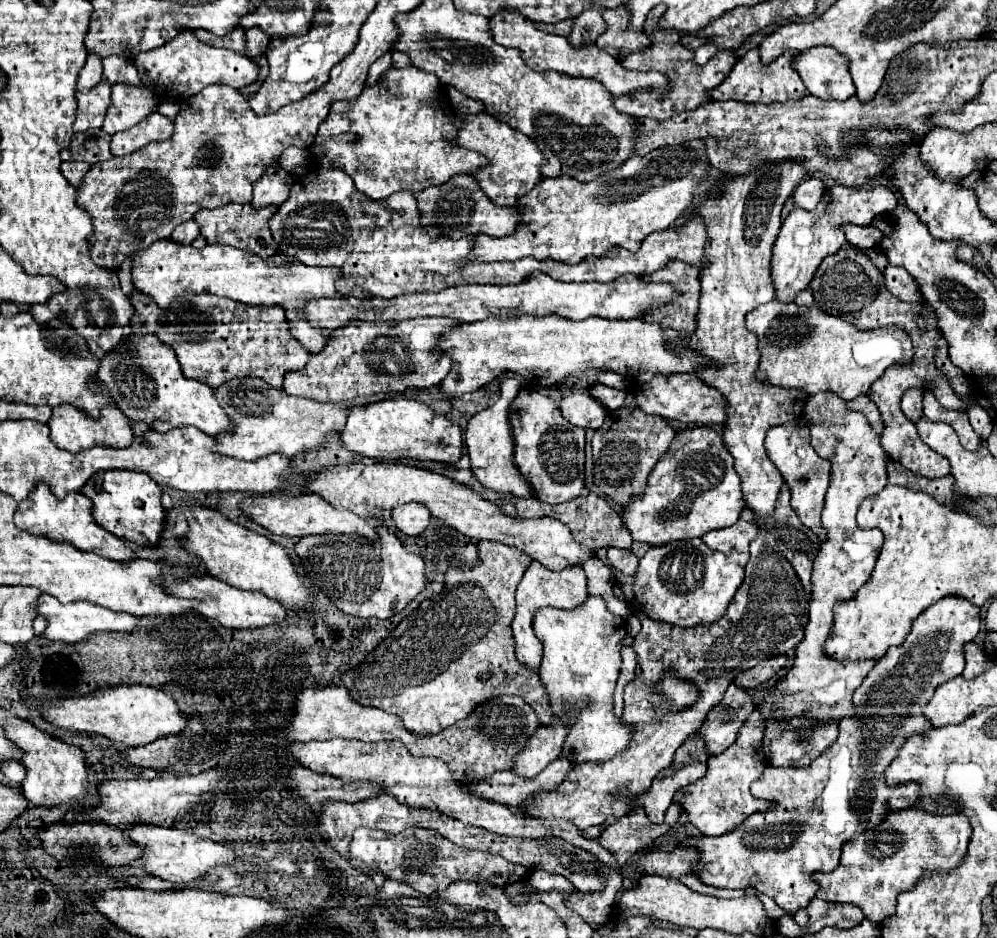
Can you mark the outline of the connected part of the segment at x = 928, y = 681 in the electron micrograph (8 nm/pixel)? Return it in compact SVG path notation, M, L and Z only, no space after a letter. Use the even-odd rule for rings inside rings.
M941 598L935 606L929 606L923 614L919 614L919 618L915 618L913 622L913 630L909 632L905 644L901 646L893 646L887 650L887 654L875 664L875 668L867 674L867 678L863 680L863 684L855 690L853 694L853 708L855 708L855 716L849 716L849 718L841 718L841 724L839 724L839 736L835 740L835 744L825 750L821 756L817 756L809 766L803 766L803 768L773 768L769 766L763 774L763 778L759 778L759 782L755 782L751 786L751 792L757 796L757 798L767 798L767 800L775 800L777 806L771 808L769 812L761 812L761 814L753 814L743 826L739 826L739 830L731 832L731 834L723 834L719 838L701 838L701 840L687 840L687 844L693 844L699 848L701 852L701 882L703 884L709 884L709 886L717 886L717 888L755 888L759 892L765 892L769 898L773 898L783 910L787 912L793 912L793 910L801 910L809 904L811 898L815 898L817 890L819 890L819 884L815 880L811 880L811 874L815 872L831 872L839 866L839 856L841 856L841 846L853 838L857 838L861 832L865 830L871 830L875 826L879 826L883 822L883 818L887 818L891 812L895 810L901 810L901 808L911 808L917 800L919 800L919 790L921 790L921 784L919 782L905 782L905 784L897 784L897 786L887 786L887 780L885 780L885 770L889 768L889 764L893 762L893 758L897 756L899 748L905 744L907 738L911 738L913 734L923 734L925 730L931 728L931 722L929 718L923 714L923 708L925 704L931 700L933 692L937 690L939 684L959 676L965 668L965 658L963 658L963 646L967 642L971 642L977 632L979 632L979 626L981 626L981 610L977 606L973 606L971 602L967 602L965 598Z

